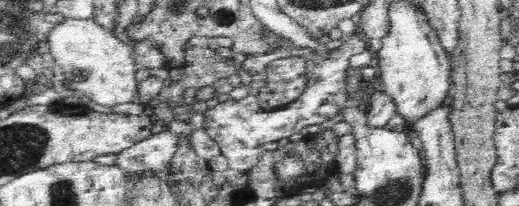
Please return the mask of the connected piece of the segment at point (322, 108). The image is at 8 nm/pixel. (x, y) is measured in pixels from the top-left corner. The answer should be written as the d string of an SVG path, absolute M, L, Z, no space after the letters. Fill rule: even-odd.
M358 33L351 35L351 38L338 49L329 52L327 57L318 55L313 49L307 47L291 46L290 48L275 49L269 53L249 55L243 63L243 68L251 77L250 94L239 100L229 99L225 103L218 103L213 108L208 108L204 114L203 129L209 137L221 148L221 155L228 161L228 167L240 173L248 171L259 163L265 143L275 143L281 139L287 139L291 135L299 133L301 129L309 125L319 125L327 119L335 117L345 105L341 103L348 97L346 91L346 78L348 77L349 59L353 55L366 51L366 43L359 37ZM299 57L306 62L305 78L307 78L306 89L299 99L273 111L263 111L259 107L258 93L265 87L267 80L267 69L272 62L279 59Z

